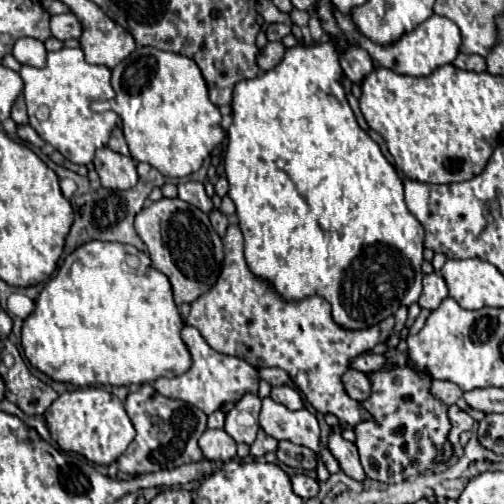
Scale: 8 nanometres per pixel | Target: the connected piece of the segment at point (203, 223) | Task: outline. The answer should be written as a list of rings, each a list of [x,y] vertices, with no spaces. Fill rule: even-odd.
[[[160,198],[136,214],[136,232],[148,246],[152,266],[168,276],[178,306],[194,302],[218,280],[224,248],[220,236],[210,226],[208,214],[200,208],[180,198]]]

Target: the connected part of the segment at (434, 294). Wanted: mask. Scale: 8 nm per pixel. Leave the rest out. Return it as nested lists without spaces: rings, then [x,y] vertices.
[[[432,272],[432,274],[426,274],[424,276],[424,290],[422,290],[422,296],[418,300],[418,304],[422,308],[428,308],[428,310],[434,310],[438,308],[438,304],[448,296],[448,286],[444,282],[444,278],[438,274],[438,272]]]

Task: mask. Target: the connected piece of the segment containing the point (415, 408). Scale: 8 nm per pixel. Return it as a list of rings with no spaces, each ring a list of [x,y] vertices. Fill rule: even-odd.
[[[392,366],[368,376],[374,384],[374,396],[362,406],[374,412],[374,420],[356,426],[360,462],[368,478],[396,484],[412,474],[420,474],[434,460],[434,452],[446,444],[450,432],[446,404],[430,394],[430,376],[418,374],[412,366]]]

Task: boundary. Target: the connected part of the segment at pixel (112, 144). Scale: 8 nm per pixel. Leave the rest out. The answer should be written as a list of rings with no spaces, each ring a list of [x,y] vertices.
[[[114,128],[114,130],[112,130],[112,136],[110,136],[110,142],[108,142],[108,148],[114,150],[114,152],[118,152],[118,154],[130,156],[128,146],[126,146],[126,140],[124,140],[124,134],[122,134],[122,128]]]

